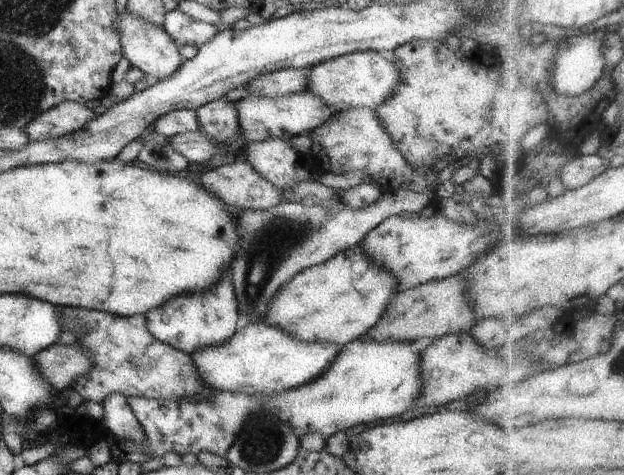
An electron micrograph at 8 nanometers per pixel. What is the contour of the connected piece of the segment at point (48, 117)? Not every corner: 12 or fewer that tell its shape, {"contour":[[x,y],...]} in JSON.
{"contour":[[64,101],[40,113],[23,131],[30,141],[81,129],[94,115]]}

